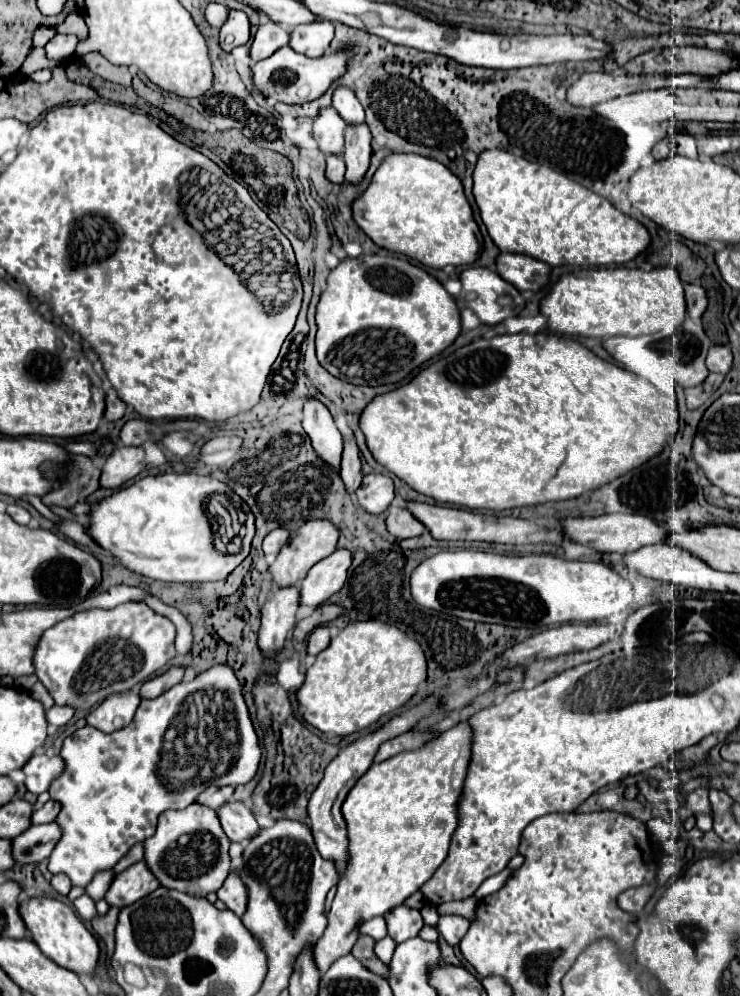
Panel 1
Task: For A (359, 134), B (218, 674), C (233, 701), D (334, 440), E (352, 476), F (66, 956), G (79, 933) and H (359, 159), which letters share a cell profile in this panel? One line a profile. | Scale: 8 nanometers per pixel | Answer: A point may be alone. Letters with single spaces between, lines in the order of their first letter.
A H
B C
D
E
F G

